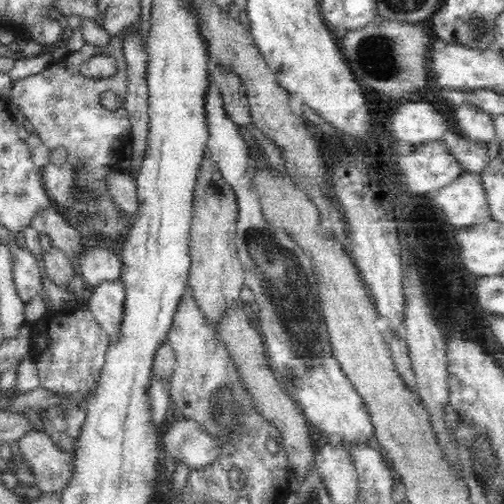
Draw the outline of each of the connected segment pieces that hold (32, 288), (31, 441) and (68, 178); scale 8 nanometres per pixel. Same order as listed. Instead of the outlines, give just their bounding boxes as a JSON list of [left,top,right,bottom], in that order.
[[8,244,41,303],[16,428,70,492],[11,35,133,248]]

